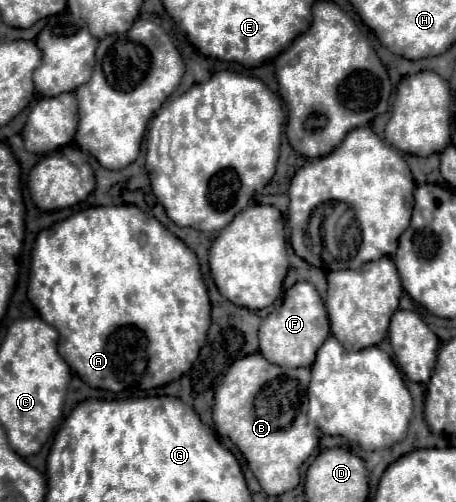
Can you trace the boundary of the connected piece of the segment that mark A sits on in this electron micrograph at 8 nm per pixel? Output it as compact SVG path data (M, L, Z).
M96 206L38 234L28 298L58 334L58 352L92 388L152 390L178 380L194 364L210 328L210 298L196 254L138 206Z

